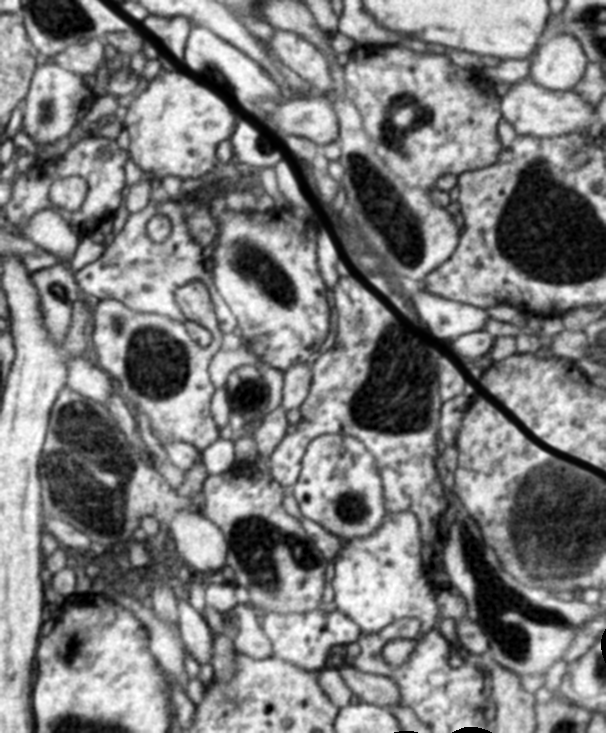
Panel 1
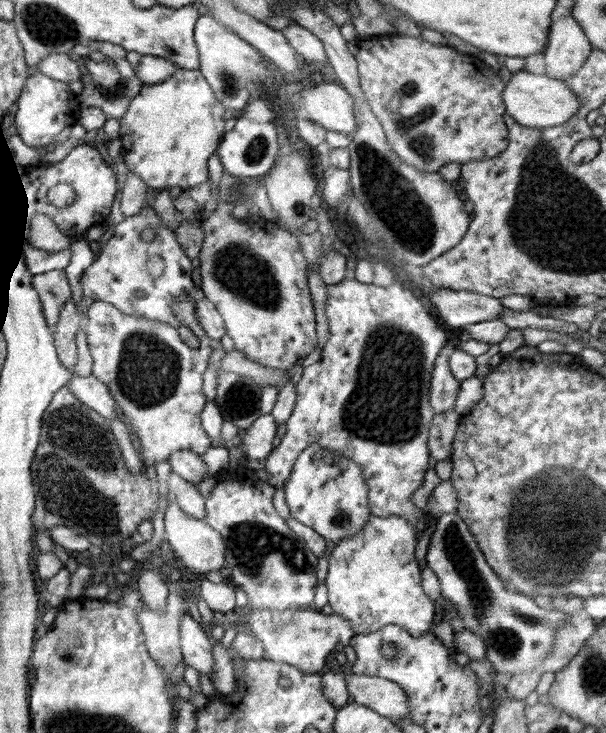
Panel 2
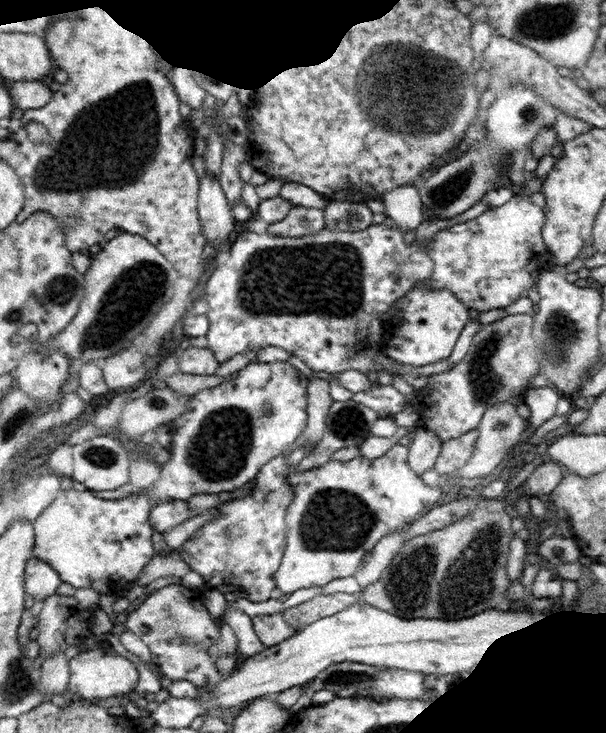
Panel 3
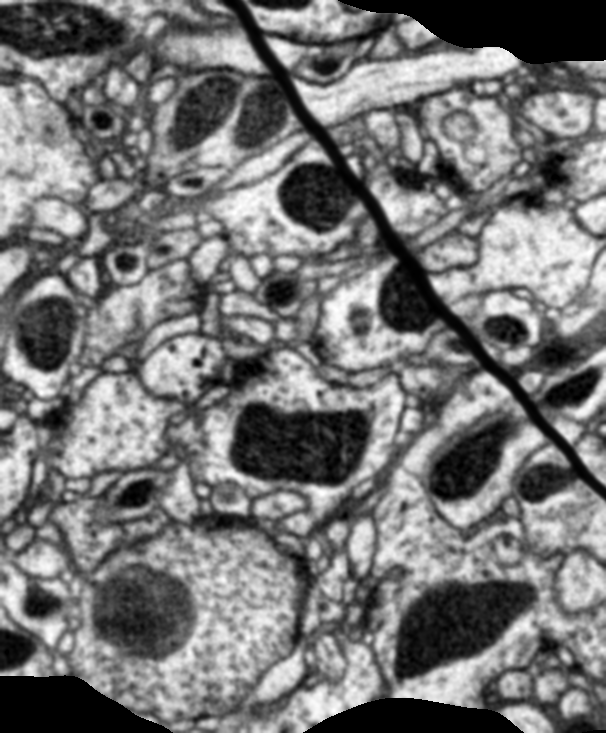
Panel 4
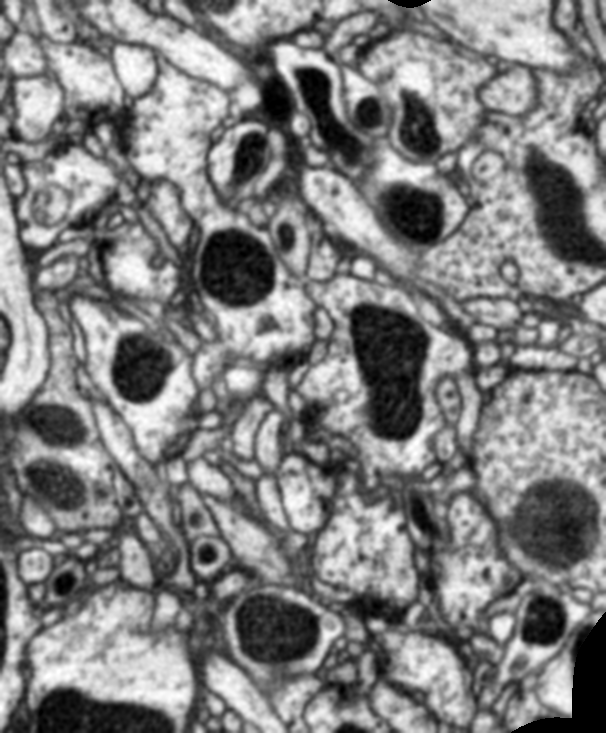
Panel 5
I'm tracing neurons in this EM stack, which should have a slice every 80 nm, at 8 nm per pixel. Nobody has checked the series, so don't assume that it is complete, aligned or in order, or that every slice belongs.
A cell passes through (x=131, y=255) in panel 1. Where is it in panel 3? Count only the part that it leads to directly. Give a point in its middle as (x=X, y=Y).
(x=248, y=563)

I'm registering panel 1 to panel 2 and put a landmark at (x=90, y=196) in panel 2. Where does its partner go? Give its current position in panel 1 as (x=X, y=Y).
(x=96, y=190)

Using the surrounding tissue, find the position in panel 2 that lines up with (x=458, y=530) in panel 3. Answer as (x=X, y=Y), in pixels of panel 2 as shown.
(x=113, y=487)

